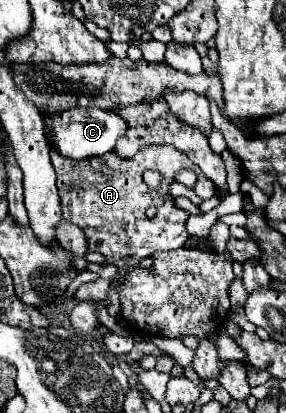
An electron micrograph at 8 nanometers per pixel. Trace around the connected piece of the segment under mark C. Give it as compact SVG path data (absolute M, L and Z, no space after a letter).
M65 109L45 117L43 121L45 121L45 135L49 139L49 145L63 157L75 161L87 157L101 157L113 151L117 139L127 131L127 123L117 113L103 109Z

